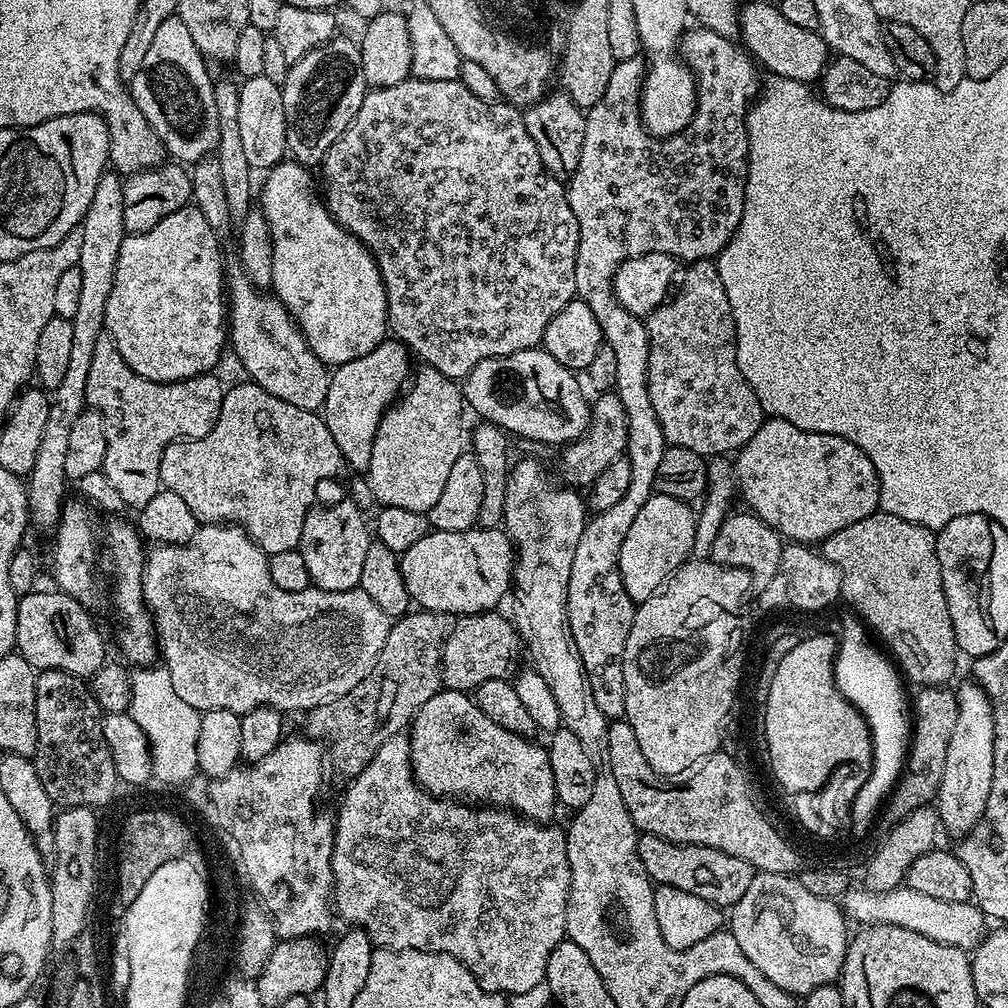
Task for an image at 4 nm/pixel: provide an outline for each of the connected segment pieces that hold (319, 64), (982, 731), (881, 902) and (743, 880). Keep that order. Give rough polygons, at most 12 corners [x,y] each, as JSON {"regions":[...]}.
{"regions":[[[343,34],[282,85],[291,159],[323,165],[369,91]],[[981,684],[955,689],[958,719],[934,804],[963,838],[994,782],[994,710]],[[907,886],[849,887],[845,917],[902,926],[974,950],[986,935],[975,903],[945,902]],[[637,839],[653,885],[736,904],[750,862],[701,844]]]}

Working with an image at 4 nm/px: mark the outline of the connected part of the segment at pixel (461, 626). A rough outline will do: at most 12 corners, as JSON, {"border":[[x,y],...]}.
{"border":[[499,611],[453,623],[445,689],[471,693],[517,671],[522,641]]}

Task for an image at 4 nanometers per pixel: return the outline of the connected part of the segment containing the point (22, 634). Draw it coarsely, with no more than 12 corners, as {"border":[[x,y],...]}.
{"border":[[59,590],[16,605],[16,646],[40,672],[106,662],[93,613]]}

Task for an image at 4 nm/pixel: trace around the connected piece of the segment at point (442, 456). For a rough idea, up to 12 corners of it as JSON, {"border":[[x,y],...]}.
{"border":[[427,366],[385,412],[366,479],[425,514],[466,452],[457,381]]}

